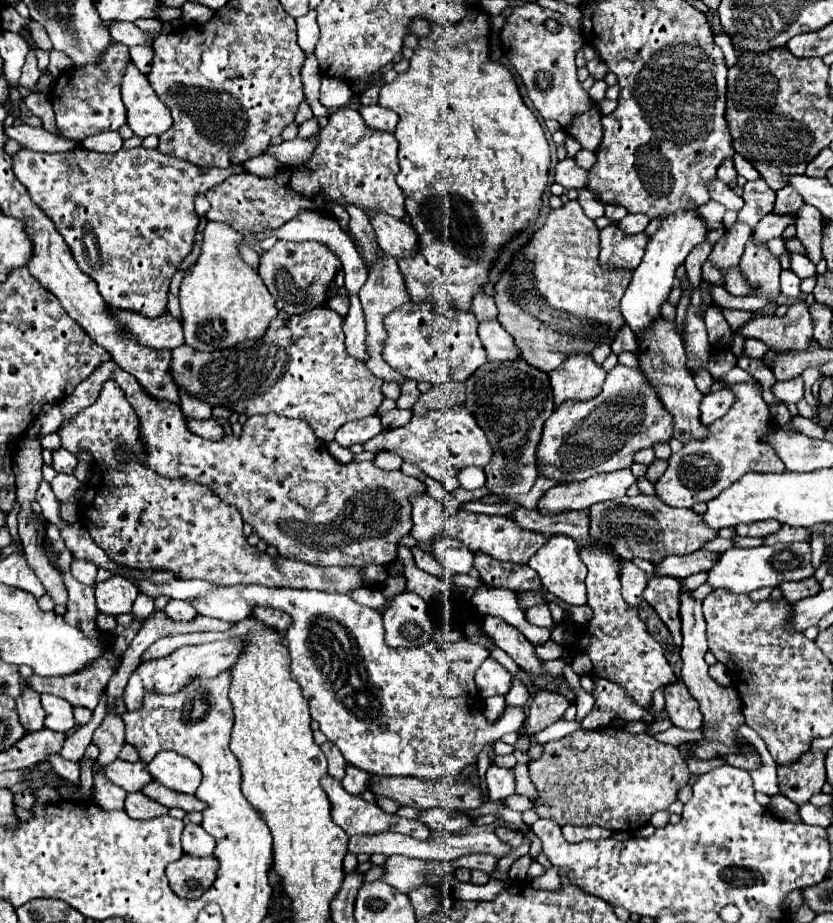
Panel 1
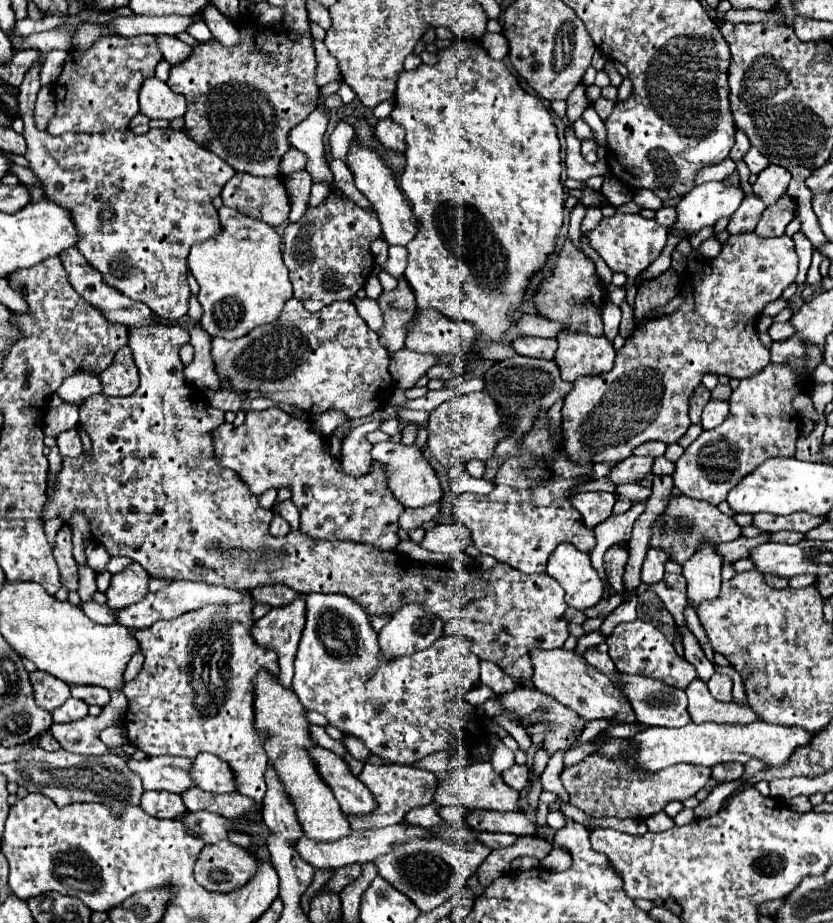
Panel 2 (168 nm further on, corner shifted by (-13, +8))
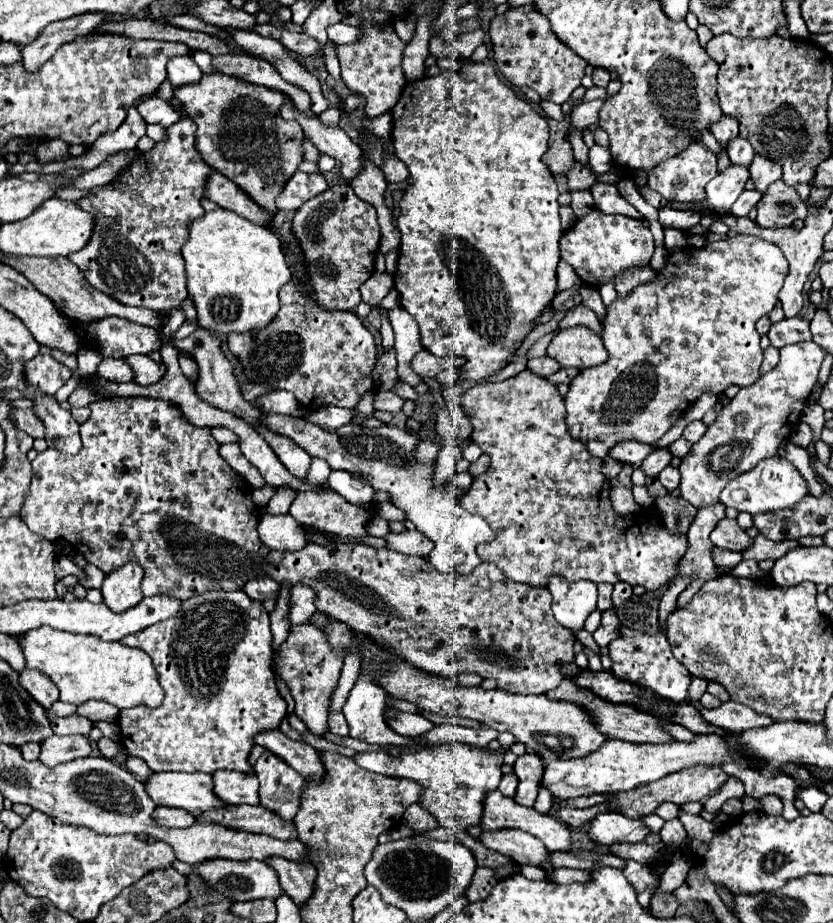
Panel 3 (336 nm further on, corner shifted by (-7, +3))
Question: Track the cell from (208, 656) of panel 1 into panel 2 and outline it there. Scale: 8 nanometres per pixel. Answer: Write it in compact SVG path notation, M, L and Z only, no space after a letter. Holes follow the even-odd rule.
M300 595L290 607L272 609L268 615L258 619L250 629L252 639L260 647L272 649L278 655L279 679L284 687L292 687L294 657L298 651L298 641L300 641L304 623L306 623L304 603Z

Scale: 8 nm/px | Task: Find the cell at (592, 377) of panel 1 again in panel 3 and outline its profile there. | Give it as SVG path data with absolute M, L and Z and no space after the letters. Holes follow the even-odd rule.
M586 326L560 330L560 334L548 346L548 356L558 360L564 368L574 366L578 370L598 366L608 360L602 338Z

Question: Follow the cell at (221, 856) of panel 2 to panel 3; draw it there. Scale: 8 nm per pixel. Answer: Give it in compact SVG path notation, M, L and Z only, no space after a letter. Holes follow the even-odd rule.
M206 860L204 864L198 864L198 866L190 866L190 864L184 864L184 862L172 862L172 868L178 870L180 874L186 874L186 872L198 872L200 876L204 876L204 880L216 888L218 892L230 896L232 900L240 900L240 902L246 902L246 900L256 900L256 898L278 898L284 894L284 890L280 888L278 884L278 876L276 876L276 870L272 870L266 862L260 862L260 860Z

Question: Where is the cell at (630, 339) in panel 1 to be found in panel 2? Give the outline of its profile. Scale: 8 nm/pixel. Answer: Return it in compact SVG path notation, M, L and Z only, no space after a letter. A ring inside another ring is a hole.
M612 215L604 217L600 225L590 233L590 245L600 253L600 257L610 265L612 271L624 271L628 277L627 303L633 307L637 288L632 285L632 279L642 273L660 253L662 247L666 245L668 239L668 229L658 225L654 219L644 219L640 215Z

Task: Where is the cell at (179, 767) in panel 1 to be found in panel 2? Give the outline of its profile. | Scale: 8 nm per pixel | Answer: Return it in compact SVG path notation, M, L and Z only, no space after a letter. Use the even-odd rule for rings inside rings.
M198 753L190 767L190 777L196 787L212 793L232 793L234 779L226 761L212 753Z

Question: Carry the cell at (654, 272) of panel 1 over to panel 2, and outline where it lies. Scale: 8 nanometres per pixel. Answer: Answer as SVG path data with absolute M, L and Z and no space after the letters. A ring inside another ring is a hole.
M702 183L694 187L676 205L676 221L670 229L684 233L688 239L704 227L714 227L718 219L730 217L740 205L744 193L740 187L724 187L722 183Z

